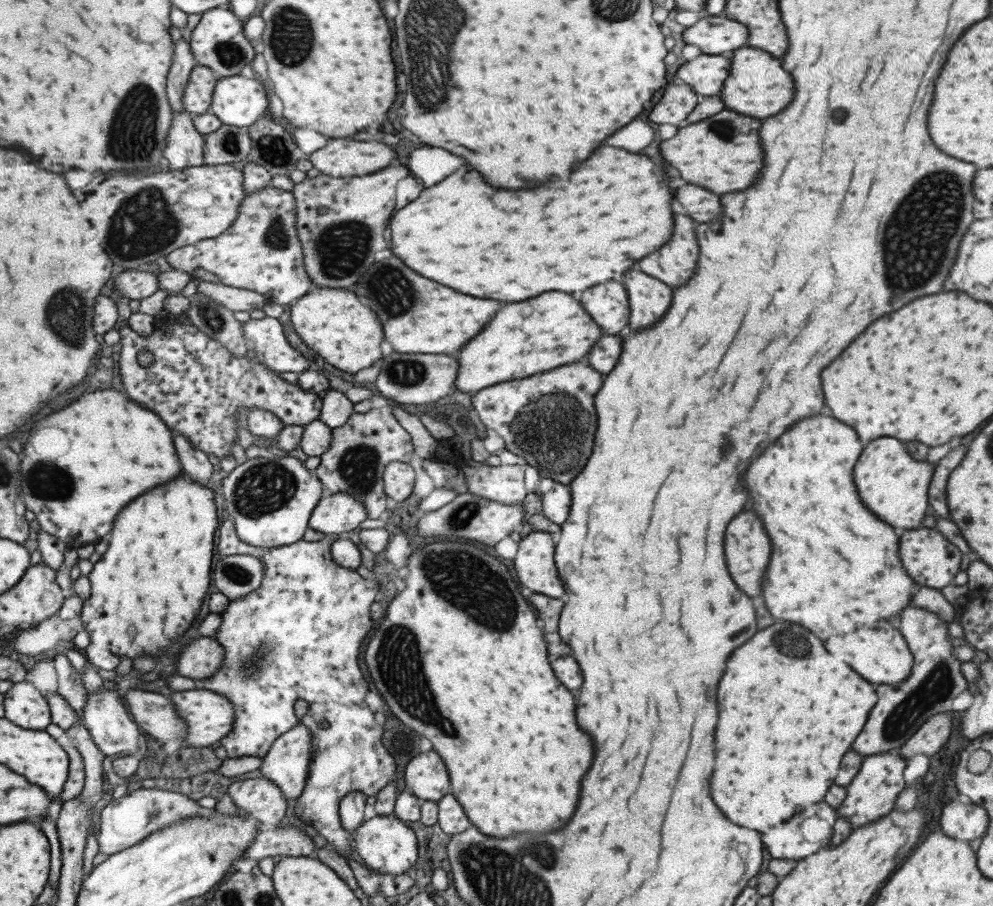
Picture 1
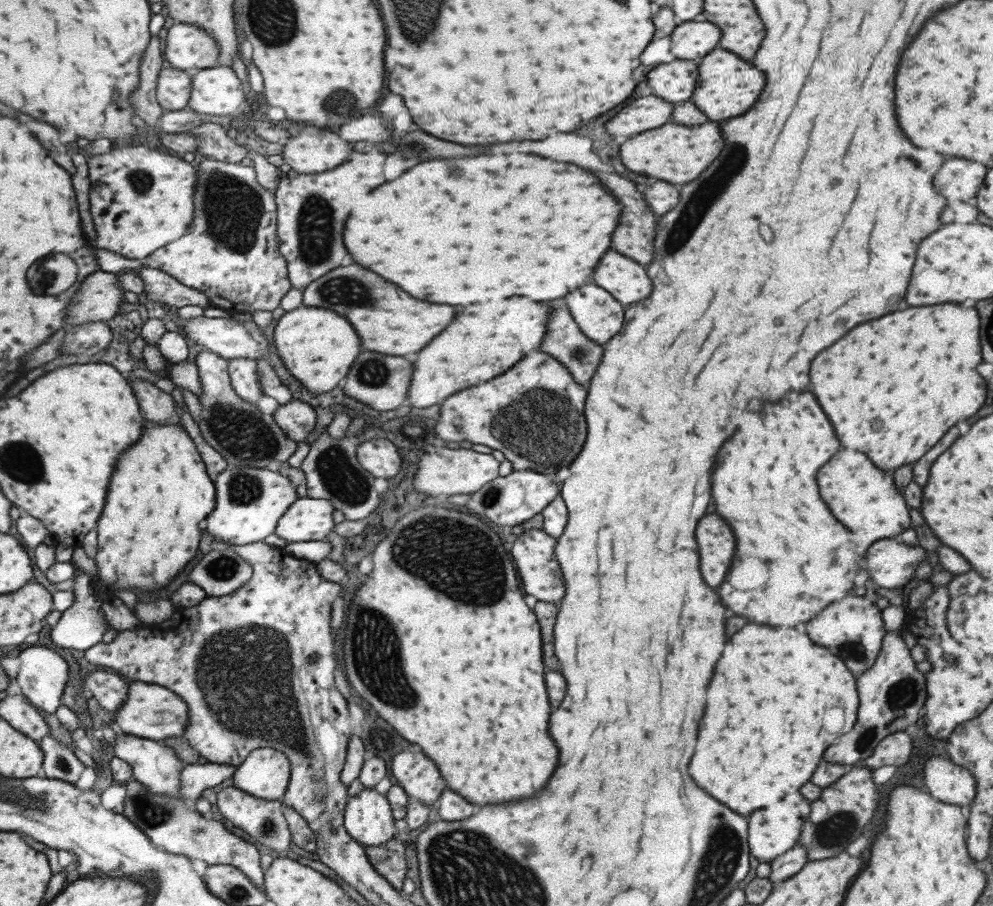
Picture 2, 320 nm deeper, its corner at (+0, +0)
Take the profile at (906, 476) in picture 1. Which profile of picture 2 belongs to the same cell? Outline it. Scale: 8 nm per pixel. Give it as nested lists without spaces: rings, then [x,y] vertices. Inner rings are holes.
[[[835,452],[825,466],[817,470],[817,488],[821,500],[829,504],[829,512],[833,512],[833,516],[841,520],[845,528],[851,528],[849,534],[859,542],[861,548],[867,548],[877,539],[894,538],[895,534],[909,528],[907,506],[895,490],[891,476],[877,470],[861,452]]]

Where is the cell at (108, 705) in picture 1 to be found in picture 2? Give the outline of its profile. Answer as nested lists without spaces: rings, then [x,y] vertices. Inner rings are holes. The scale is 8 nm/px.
[[[117,733],[115,739],[114,754],[128,762],[134,768],[134,780],[138,780],[149,792],[155,794],[164,794],[174,798],[180,796],[180,772],[183,770],[185,763],[176,755],[176,752],[160,741],[147,740],[125,734]]]

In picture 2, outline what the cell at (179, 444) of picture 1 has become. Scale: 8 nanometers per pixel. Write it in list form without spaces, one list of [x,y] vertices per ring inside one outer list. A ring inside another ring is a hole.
[[[133,380],[130,384],[137,394],[137,399],[140,401],[141,409],[147,420],[158,425],[177,422],[175,403],[170,395],[145,380]]]

